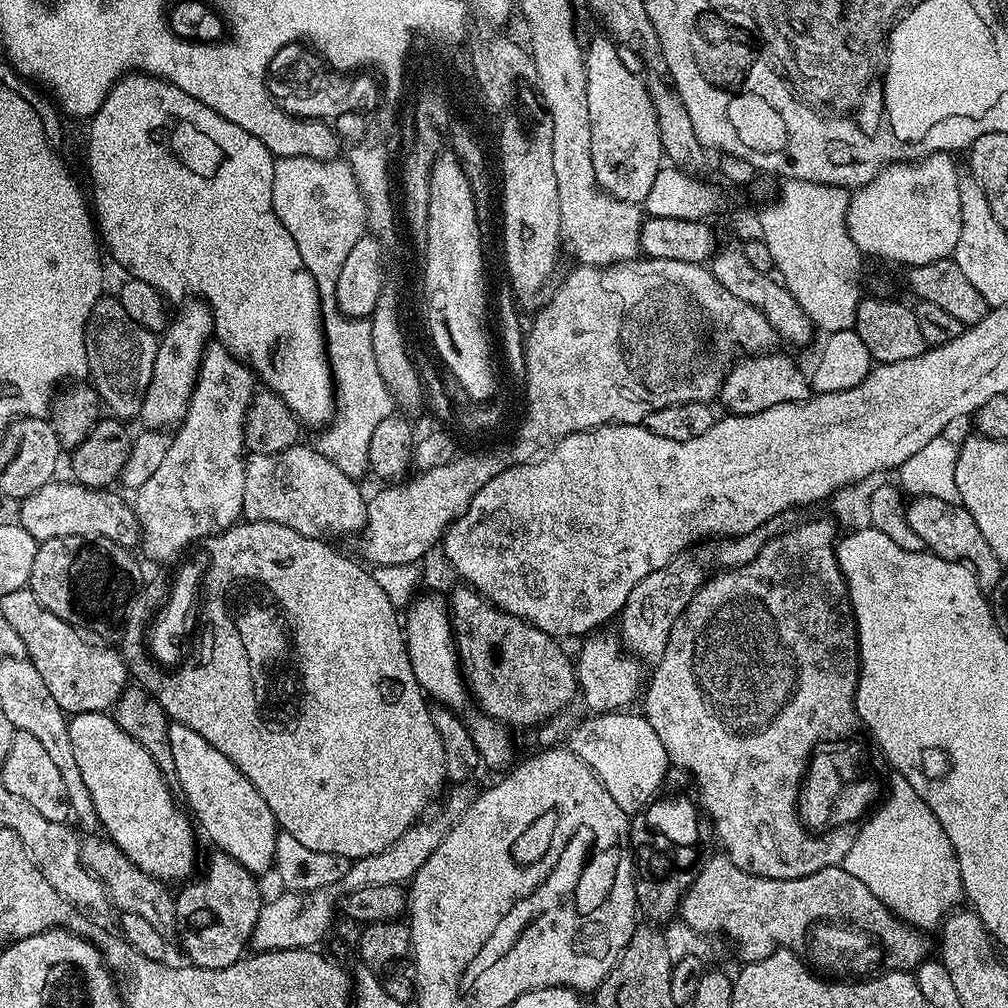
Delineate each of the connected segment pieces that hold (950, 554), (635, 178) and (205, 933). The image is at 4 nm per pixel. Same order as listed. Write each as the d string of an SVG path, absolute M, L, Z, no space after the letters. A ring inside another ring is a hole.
M917 496L907 501L904 514L906 522L920 536L927 551L947 560L957 560L960 564L968 565L976 575L976 581L980 583L981 588L995 588L1000 577L1005 575L1005 565L1001 564L998 554L990 550L990 542L986 542L982 530L978 530L978 522L970 518L970 510L966 510L963 504L946 502L942 498Z
M599 34L586 48L586 102L590 102L592 139L597 149L605 148L616 160L594 159L594 174L604 191L614 198L640 204L662 166L660 131L652 99L645 81L640 80L620 61L617 45L607 35ZM624 148L632 152L632 160L620 160Z
M216 850L213 853L205 864L203 861L199 875L189 879L181 887L185 888L175 893L176 928L192 928L184 936L184 952L189 961L197 968L218 970L238 962L245 955L262 907L262 899L253 872L246 870L242 862L230 858L224 852Z

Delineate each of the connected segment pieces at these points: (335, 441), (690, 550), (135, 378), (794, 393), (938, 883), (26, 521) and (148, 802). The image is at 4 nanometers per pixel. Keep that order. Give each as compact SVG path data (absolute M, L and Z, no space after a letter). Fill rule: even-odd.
M279 157L274 166L272 209L278 214L282 226L290 230L290 238L294 238L298 245L298 254L302 254L302 262L306 262L306 270L310 270L310 278L314 278L320 295L324 346L332 368L336 410L330 425L319 431L314 447L358 482L371 467L368 460L371 435L383 419L395 413L396 403L374 360L370 319L355 320L352 316L344 316L336 305L336 283L342 262L346 262L354 242L369 231L366 202L359 192L349 161L340 159Z
M775 516L760 528L750 530L745 536L734 536L723 542L713 543L716 545L712 550L706 545L709 543L702 540L696 541L694 545L680 551L678 555L672 556L666 566L659 567L646 578L642 578L642 581L631 590L618 617L621 643L624 644L625 649L632 652L633 655L642 658L646 656L650 662L660 660L665 652L666 642L669 640L669 630L673 628L674 622L681 616L682 611L693 600L694 594L707 580L708 572L704 570L704 567L710 562L711 552L713 558L720 563L721 569L739 568L741 564L748 564L760 553L762 546L766 546L766 542L785 527L784 522L786 522L784 516Z
M101 295L84 327L86 358L90 381L96 387L98 395L104 399L113 417L128 422L128 419L139 417L142 398L146 386L154 374L154 358L158 354L158 336L153 329L144 328L122 310L115 295Z
M773 350L763 354L748 354L737 359L732 367L724 374L724 384L720 388L719 403L724 403L729 413L733 416L758 414L762 410L770 410L770 406L779 404L799 404L807 400L810 395L809 377L788 356L783 356L780 350Z
M895 774L889 777L888 784L886 780L888 797L885 798L884 805L873 814L872 820L866 821L862 826L859 825L854 846L850 846L850 854L846 854L842 866L847 872L854 874L858 882L866 885L870 889L870 894L874 894L874 898L882 901L895 916L905 920L913 928L936 930L953 910L961 907L965 899L964 883L956 851L954 846L950 846L950 838L946 838L946 830L942 830L930 806L922 802L918 790L914 790L914 786L906 782L906 778Z
M56 478L19 501L18 522L38 542L59 536L82 536L92 540L106 538L121 548L135 549L142 540L136 511L129 501L127 504L118 493L110 491Z
M87 712L72 716L68 721L68 730L70 746L74 746L74 758L78 761L82 782L86 782L86 790L90 790L90 798L94 802L99 827L108 831L105 832L107 839L116 844L122 850L122 854L126 854L126 858L134 862L134 866L138 866L152 879L161 882L187 881L198 868L198 860L196 864L197 833L194 831L193 821L186 815L177 797L174 794L172 797L168 790L169 781L158 770L154 758L150 758L150 754L146 754L146 750L142 750L142 746L138 746L138 742L134 742L130 734L126 734L117 726L111 715L102 712Z

